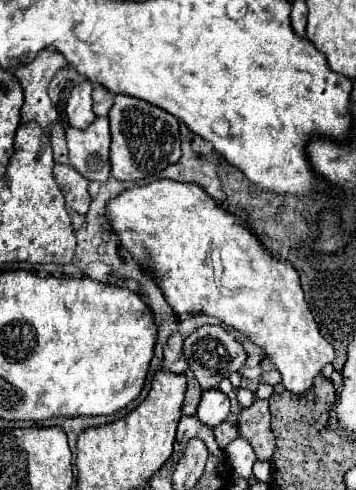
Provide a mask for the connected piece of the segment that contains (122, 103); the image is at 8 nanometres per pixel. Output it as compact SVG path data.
M116 95L108 113L110 119L110 173L118 181L140 181L156 177L168 165L180 159L180 133L178 119L156 105L140 101L136 97Z

